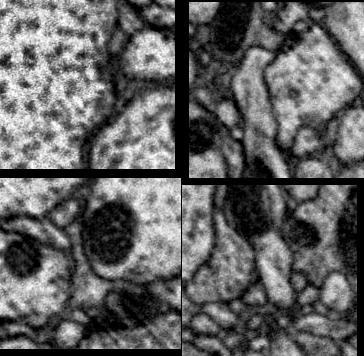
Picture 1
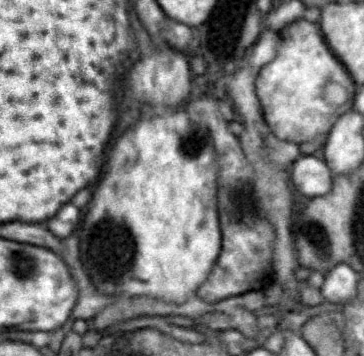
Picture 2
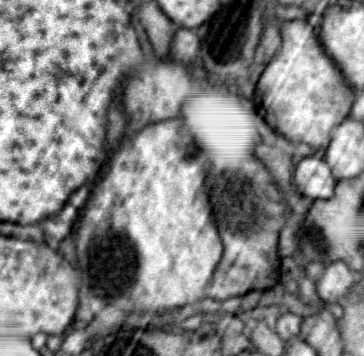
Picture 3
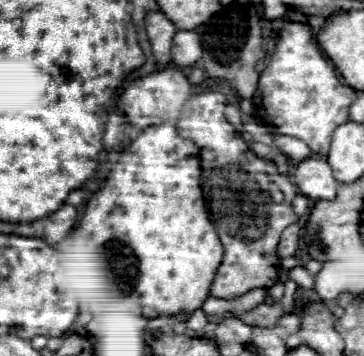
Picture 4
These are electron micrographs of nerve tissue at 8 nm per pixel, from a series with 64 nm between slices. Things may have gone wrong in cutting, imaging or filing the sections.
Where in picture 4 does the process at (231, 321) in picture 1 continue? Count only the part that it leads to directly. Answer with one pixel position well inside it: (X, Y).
(267, 344)

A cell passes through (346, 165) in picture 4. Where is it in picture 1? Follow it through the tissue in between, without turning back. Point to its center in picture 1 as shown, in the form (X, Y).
(353, 144)

